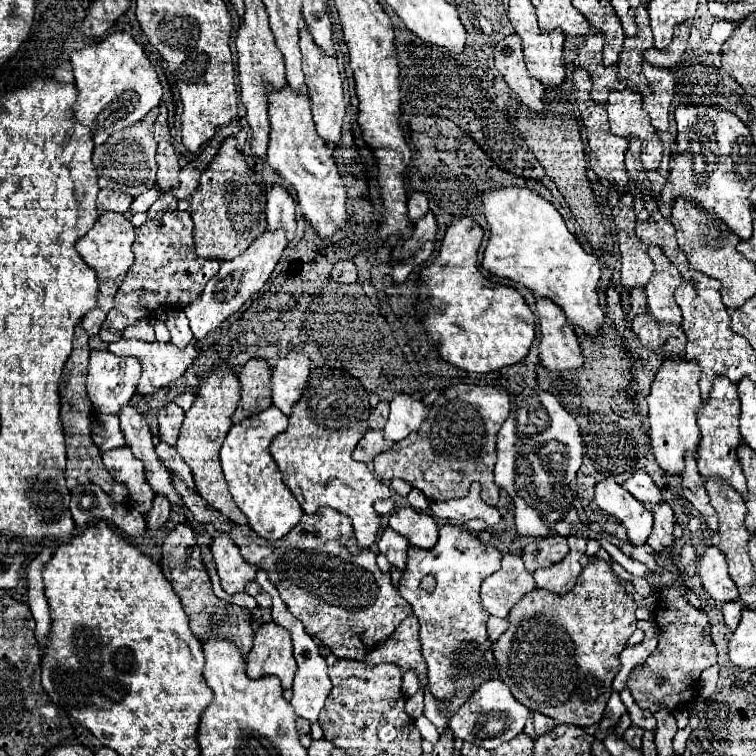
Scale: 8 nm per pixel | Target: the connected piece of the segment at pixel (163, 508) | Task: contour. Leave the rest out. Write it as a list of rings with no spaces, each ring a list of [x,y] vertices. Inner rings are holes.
[[[155,496],[155,502],[153,502],[151,512],[149,512],[149,514],[145,514],[147,528],[149,528],[151,532],[159,530],[159,528],[165,524],[165,520],[169,518],[169,510],[171,510],[169,500],[165,500],[163,496]]]

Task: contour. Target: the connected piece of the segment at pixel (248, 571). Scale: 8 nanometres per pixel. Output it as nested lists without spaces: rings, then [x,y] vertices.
[[[219,534],[217,538],[213,538],[211,554],[217,564],[221,586],[227,594],[243,592],[245,584],[255,578],[257,568],[243,560],[237,544],[227,534]]]

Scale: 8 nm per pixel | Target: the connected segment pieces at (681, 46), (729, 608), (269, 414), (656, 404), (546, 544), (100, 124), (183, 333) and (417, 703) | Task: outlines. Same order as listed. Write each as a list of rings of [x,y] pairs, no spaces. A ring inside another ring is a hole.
[[[689,22],[679,24],[675,28],[673,40],[669,46],[665,46],[663,50],[657,50],[655,46],[651,46],[649,50],[643,52],[643,56],[645,56],[645,60],[651,60],[653,66],[673,70],[677,66],[677,62],[681,60],[681,56],[685,56],[685,40],[689,40]]]
[[[737,600],[737,602],[727,602],[723,604],[723,618],[725,618],[725,624],[735,630],[739,620],[741,620],[741,610],[743,610],[743,604]]]
[[[269,406],[267,410],[245,418],[239,424],[233,424],[221,446],[221,466],[229,492],[235,504],[247,516],[249,528],[261,538],[283,538],[285,534],[289,534],[291,528],[297,526],[299,518],[303,516],[303,510],[297,504],[295,496],[281,480],[281,470],[277,462],[269,454],[271,440],[277,434],[285,432],[285,428],[287,416],[275,406]]]
[[[673,354],[663,360],[661,368],[655,374],[651,384],[651,392],[647,396],[649,404],[649,436],[651,448],[659,462],[659,466],[667,474],[681,474],[683,472],[683,456],[685,452],[697,452],[699,444],[699,426],[697,426],[697,408],[701,408],[699,398],[699,372],[695,360],[685,360],[681,354]]]
[[[563,536],[537,538],[523,548],[523,562],[529,572],[535,572],[537,568],[561,562],[567,556],[567,552],[569,546],[567,546],[567,538]]]
[[[113,32],[97,44],[89,44],[71,54],[75,86],[79,98],[73,106],[79,124],[89,126],[95,144],[103,144],[115,130],[123,130],[143,120],[147,112],[159,106],[163,88],[141,44],[127,32]]]
[[[177,308],[177,310],[171,310],[171,312],[167,314],[165,324],[167,324],[169,332],[171,332],[171,342],[173,342],[173,344],[177,344],[177,346],[183,348],[185,344],[195,342],[193,332],[191,332],[191,328],[189,328],[189,320],[187,320],[187,316],[185,316],[183,310],[179,310],[179,308]]]
[[[419,690],[415,696],[407,698],[405,702],[405,712],[411,716],[411,718],[419,718],[423,714],[423,690]]]

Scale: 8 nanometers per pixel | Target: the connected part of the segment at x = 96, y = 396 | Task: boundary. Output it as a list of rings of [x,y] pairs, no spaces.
[[[91,352],[87,372],[87,392],[95,410],[103,414],[119,414],[119,410],[131,400],[137,382],[141,378],[141,364],[137,358],[119,358],[111,352]]]

